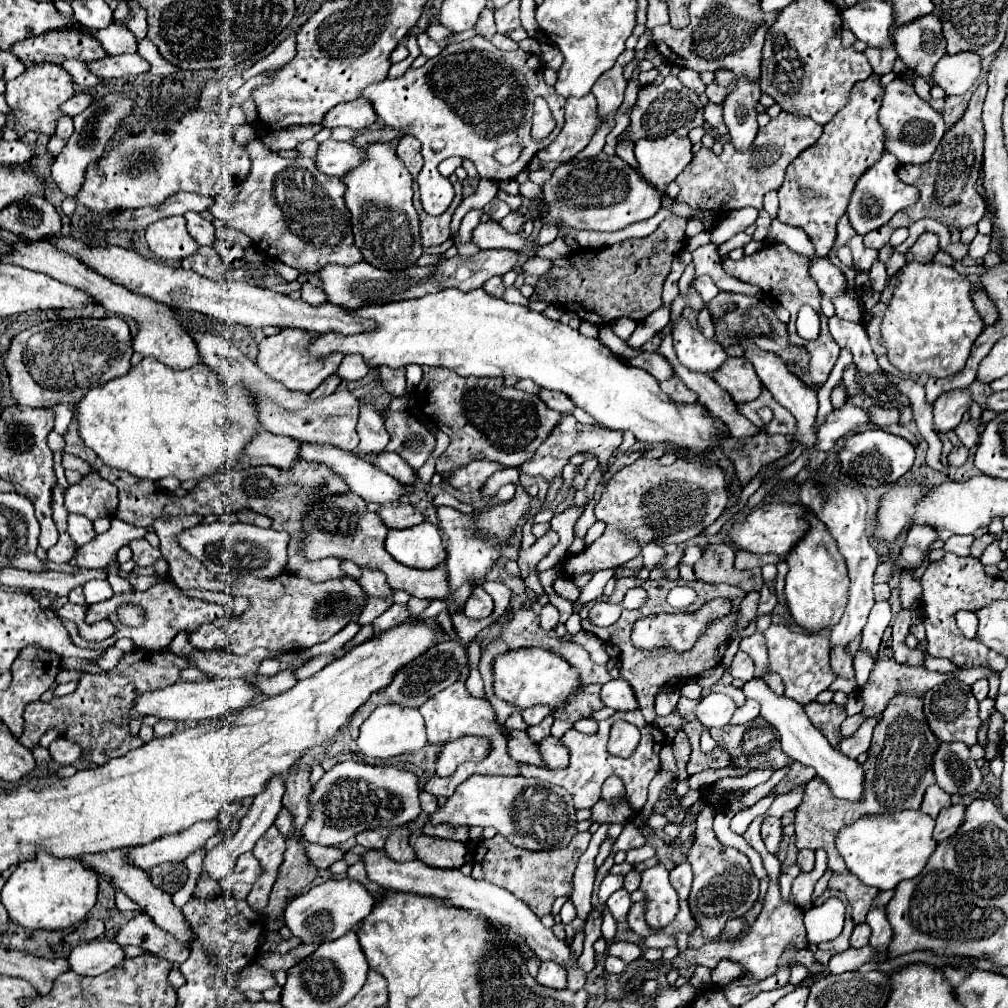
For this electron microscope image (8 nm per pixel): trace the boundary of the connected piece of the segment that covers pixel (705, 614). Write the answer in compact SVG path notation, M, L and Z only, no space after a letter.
M728 598L724 600L714 600L714 602L708 602L704 604L704 608L692 612L692 614L658 614L658 616L646 616L642 620L638 620L634 624L634 630L632 630L632 642L634 646L638 648L646 648L646 650L652 650L652 648L664 648L664 646L670 646L678 652L686 652L690 650L696 640L700 638L700 634L704 634L704 630L716 620L716 618L724 618L732 608L732 602Z

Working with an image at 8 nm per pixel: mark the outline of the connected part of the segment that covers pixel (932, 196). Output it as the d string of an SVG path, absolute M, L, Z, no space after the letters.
M980 84L973 93L968 104L966 114L962 116L960 122L956 122L942 138L934 160L920 164L920 166L900 166L898 170L898 178L906 184L912 184L920 190L920 200L916 204L912 204L910 208L904 208L898 212L898 216L894 216L888 224L884 224L882 228L868 232L864 236L864 244L868 248L880 250L882 246L888 244L892 232L896 228L908 228L910 224L922 220L922 218L936 218L942 224L958 224L960 228L966 228L970 224L976 224L984 212L984 200L980 198L980 194L976 192L974 184L978 180L978 170L982 166L982 148L984 148L984 126L982 126L982 104L984 104L984 96L988 90L987 84Z

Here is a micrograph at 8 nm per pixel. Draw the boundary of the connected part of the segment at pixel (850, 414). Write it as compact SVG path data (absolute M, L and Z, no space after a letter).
M846 402L842 408L832 408L832 412L824 418L818 430L818 450L832 450L838 438L844 438L850 432L856 432L860 426L870 426L870 416L852 402Z

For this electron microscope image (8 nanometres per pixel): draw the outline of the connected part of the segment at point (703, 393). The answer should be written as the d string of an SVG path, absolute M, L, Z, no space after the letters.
M670 334L660 344L658 354L662 354L672 364L672 368L680 376L680 380L690 390L696 392L698 402L706 410L710 410L714 418L718 418L722 424L726 424L730 436L746 438L746 436L752 436L756 432L754 424L748 418L742 418L742 414L736 410L734 400L730 398L730 394L724 388L720 388L710 376L702 376L702 372L690 372L690 368L682 368L682 364L678 364L676 352L672 348L672 336Z

